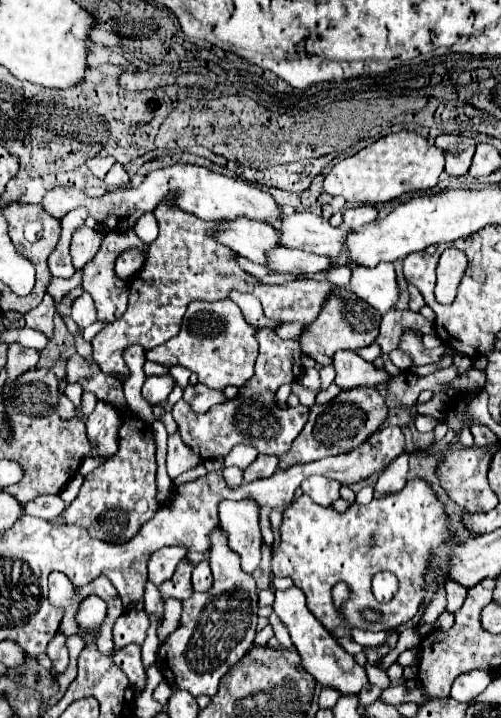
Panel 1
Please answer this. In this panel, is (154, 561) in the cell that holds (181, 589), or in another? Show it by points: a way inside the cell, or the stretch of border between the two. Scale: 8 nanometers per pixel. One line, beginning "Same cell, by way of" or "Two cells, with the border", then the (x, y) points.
Two cells, with the border (159, 588), (164, 581), (172, 578), (178, 563), (184, 557), (190, 555)

